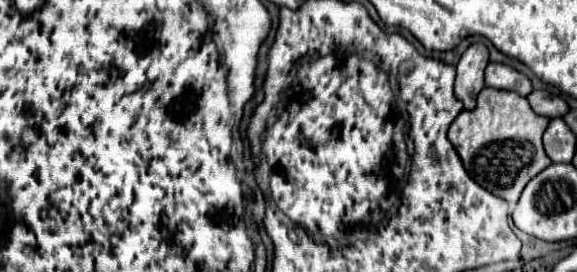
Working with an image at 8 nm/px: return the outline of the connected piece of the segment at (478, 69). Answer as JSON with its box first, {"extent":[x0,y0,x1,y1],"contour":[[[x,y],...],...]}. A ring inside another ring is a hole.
{"extent":[454,43,488,109],"contour":[[[474,43],[470,45],[464,55],[460,57],[458,65],[456,65],[456,83],[454,83],[454,95],[464,103],[464,109],[474,109],[476,107],[476,95],[484,89],[484,69],[488,65],[488,49],[484,43]]]}

